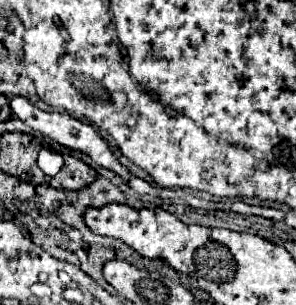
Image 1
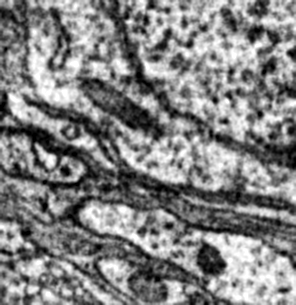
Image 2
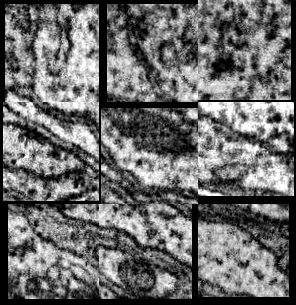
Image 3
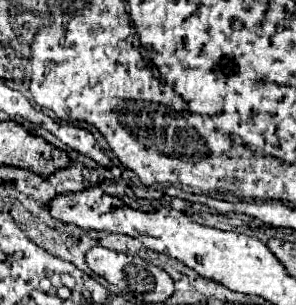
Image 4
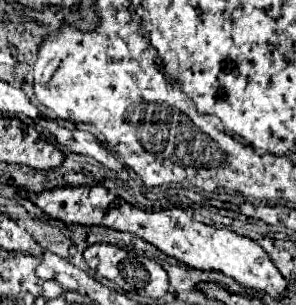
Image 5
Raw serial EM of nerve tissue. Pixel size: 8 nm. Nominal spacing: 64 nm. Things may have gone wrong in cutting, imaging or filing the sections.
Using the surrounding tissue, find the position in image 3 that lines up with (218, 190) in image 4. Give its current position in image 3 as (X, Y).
(216, 181)

